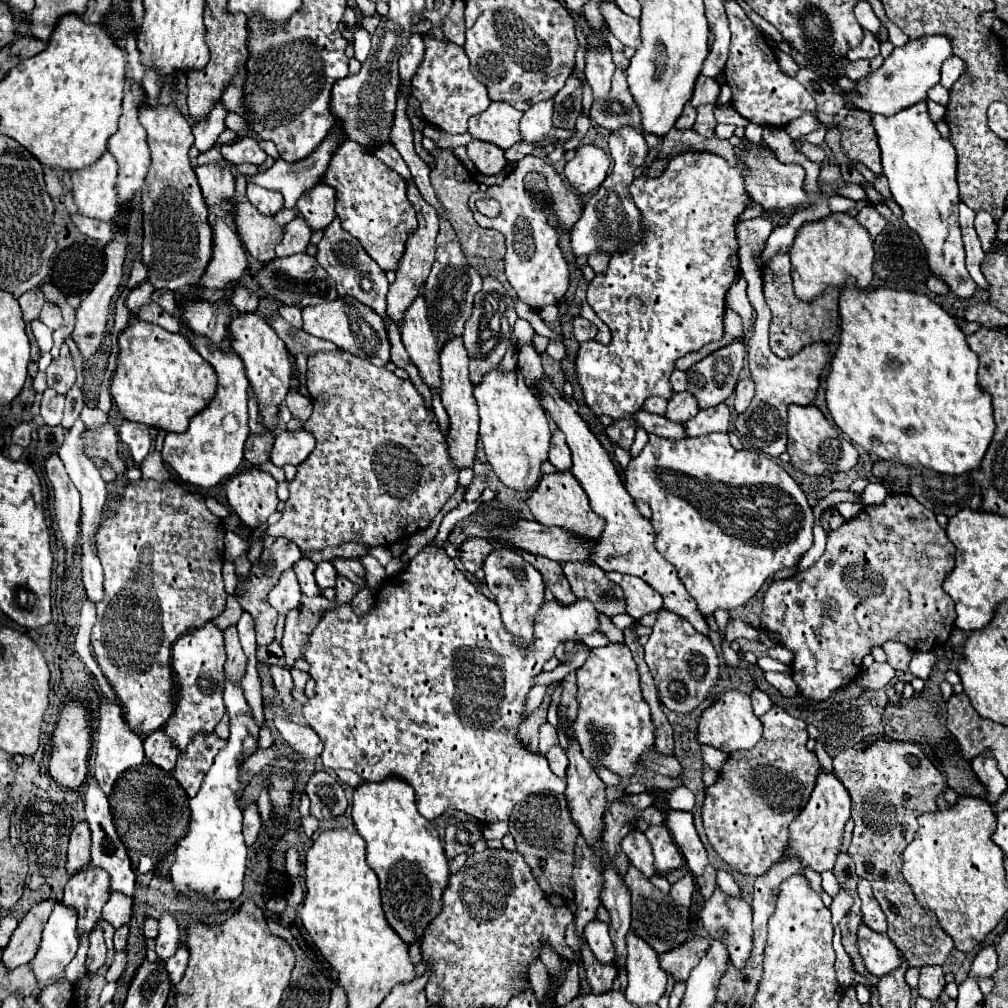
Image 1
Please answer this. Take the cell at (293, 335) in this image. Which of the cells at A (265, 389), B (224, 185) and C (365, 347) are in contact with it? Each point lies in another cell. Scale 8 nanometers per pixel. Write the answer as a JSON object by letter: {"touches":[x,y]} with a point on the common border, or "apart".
{"A":{"touches":[277,335]},"B":"apart","C":{"touches":[319,338]}}

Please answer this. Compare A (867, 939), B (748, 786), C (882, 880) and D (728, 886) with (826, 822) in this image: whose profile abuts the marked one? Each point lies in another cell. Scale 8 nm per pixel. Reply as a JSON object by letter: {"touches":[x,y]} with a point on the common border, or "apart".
{"A":"apart","B":{"touches":[797,815]},"C":{"touches":[847,791]},"D":"apart"}

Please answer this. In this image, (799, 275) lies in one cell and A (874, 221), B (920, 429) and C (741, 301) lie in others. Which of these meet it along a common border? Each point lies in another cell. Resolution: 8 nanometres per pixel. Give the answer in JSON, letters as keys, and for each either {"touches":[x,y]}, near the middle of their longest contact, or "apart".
{"A":{"touches":[864,228]},"B":{"touches":[854,284]},"C":"apart"}

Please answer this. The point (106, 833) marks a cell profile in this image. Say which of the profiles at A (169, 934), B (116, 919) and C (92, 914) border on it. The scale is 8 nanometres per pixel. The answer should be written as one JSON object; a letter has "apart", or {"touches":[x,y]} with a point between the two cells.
{"A":"apart","B":{"touches":[124,894]},"C":{"touches":[106,872]}}

